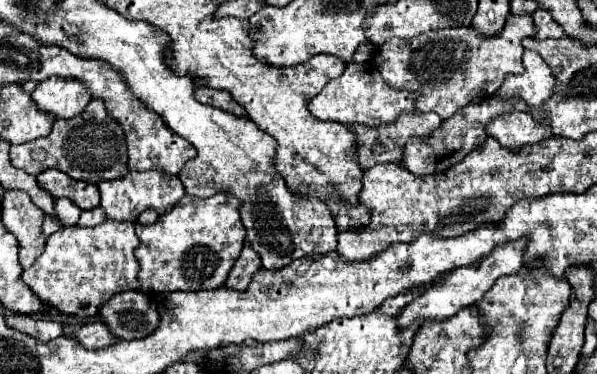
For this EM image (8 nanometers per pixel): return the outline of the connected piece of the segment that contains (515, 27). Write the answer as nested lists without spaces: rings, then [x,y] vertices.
[[[509,16],[503,32],[495,38],[477,36],[473,28],[445,28],[429,36],[421,34],[413,40],[395,38],[377,46],[375,64],[389,86],[417,92],[417,110],[435,112],[445,120],[463,106],[491,98],[507,74],[523,72],[523,38],[531,34],[535,34],[531,16]]]

